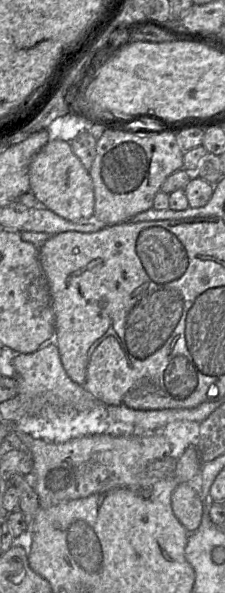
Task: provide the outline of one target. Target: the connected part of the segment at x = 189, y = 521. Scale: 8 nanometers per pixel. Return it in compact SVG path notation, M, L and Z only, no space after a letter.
M197 481L179 484L172 493L171 504L174 515L189 533L199 528L203 504L197 492Z

